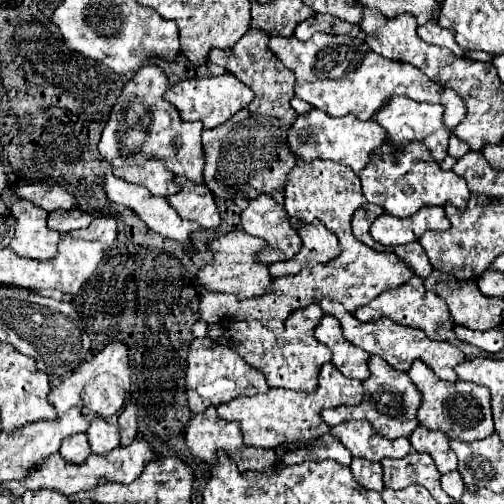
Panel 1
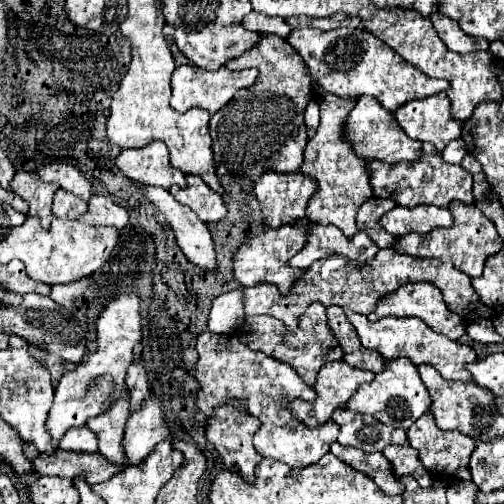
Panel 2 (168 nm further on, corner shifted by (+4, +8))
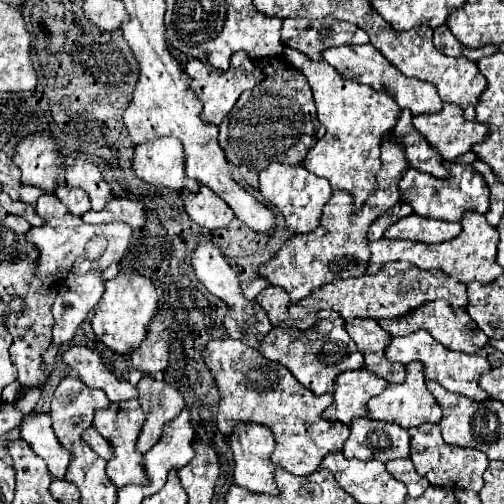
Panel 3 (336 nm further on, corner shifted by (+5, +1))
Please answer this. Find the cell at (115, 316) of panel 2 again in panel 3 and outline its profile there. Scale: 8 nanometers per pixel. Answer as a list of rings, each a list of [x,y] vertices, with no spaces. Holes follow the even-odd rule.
[[[119,273],[115,279],[105,283],[105,293],[101,303],[91,317],[93,331],[99,341],[103,341],[113,353],[127,355],[141,345],[147,335],[147,327],[157,311],[157,291],[155,285],[137,273]]]

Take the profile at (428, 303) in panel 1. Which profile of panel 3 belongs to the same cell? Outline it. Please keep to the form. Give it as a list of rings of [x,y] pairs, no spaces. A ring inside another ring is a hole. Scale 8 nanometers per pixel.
[[[435,299],[433,303],[423,303],[421,307],[417,307],[417,311],[409,311],[409,315],[401,315],[401,319],[381,319],[377,323],[381,325],[381,329],[385,329],[391,335],[409,335],[417,329],[425,329],[433,335],[435,341],[439,341],[447,349],[469,353],[469,355],[477,353],[479,349],[483,349],[487,345],[487,335],[477,327],[477,323],[473,323],[473,319],[467,315],[467,311],[449,307],[449,303],[445,303],[445,299]]]

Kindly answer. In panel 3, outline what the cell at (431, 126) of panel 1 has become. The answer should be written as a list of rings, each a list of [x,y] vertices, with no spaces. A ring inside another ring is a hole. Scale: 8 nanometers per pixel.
[[[445,103],[439,113],[413,117],[413,127],[445,161],[455,161],[455,157],[467,153],[471,145],[479,143],[487,133],[487,127],[477,121],[465,121],[461,107],[449,103]]]

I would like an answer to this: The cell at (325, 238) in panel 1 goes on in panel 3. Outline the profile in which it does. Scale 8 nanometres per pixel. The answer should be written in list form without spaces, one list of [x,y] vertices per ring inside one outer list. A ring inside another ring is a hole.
[[[465,211],[461,225],[463,225],[463,231],[457,239],[451,239],[451,241],[439,243],[433,247],[425,247],[425,243],[409,240],[379,239],[375,243],[369,243],[371,259],[367,263],[367,275],[377,273],[379,267],[389,261],[409,261],[421,269],[441,269],[449,277],[453,277],[461,283],[493,281],[497,275],[501,275],[501,267],[495,263],[497,243],[499,243],[497,229],[491,227],[481,213],[475,213],[475,211]]]

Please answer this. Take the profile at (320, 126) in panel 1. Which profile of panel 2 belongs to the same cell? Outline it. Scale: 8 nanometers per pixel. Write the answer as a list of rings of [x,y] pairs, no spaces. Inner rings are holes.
[[[362,96],[354,110],[348,116],[344,136],[354,144],[354,150],[362,156],[378,158],[390,164],[396,162],[416,162],[422,156],[422,142],[412,140],[406,136],[406,132],[398,126],[396,118],[392,116],[390,110],[386,110],[374,96]]]

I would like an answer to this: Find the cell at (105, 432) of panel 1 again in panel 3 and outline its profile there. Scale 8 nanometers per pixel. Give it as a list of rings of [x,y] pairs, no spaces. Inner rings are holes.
[[[127,399],[127,401],[121,401],[121,403],[109,403],[107,409],[101,409],[101,411],[95,413],[93,427],[113,447],[113,459],[107,461],[107,475],[117,487],[125,487],[129,483],[135,483],[135,485],[147,485],[149,483],[147,477],[145,477],[145,471],[143,471],[143,455],[135,449],[143,421],[145,421],[145,413],[141,411],[137,399]]]

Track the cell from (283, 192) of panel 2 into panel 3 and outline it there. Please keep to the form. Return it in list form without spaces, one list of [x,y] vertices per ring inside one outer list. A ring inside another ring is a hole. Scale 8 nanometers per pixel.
[[[271,163],[271,167],[261,171],[261,175],[259,175],[259,191],[261,191],[261,195],[265,197],[267,203],[273,203],[277,207],[277,211],[285,219],[287,229],[293,231],[293,233],[309,233],[309,231],[313,231],[319,225],[323,205],[333,195],[329,181],[309,173],[303,165],[289,167],[289,165],[281,165],[281,163]]]

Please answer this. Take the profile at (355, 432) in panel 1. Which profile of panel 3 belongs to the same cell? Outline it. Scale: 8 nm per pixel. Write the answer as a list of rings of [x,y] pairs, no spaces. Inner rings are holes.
[[[369,417],[353,419],[351,435],[343,443],[347,459],[389,461],[409,457],[409,433],[395,423],[375,421]]]

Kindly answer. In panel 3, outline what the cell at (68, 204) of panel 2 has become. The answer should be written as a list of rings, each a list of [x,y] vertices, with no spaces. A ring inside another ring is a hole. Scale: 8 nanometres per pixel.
[[[57,187],[55,195],[57,195],[57,199],[61,199],[61,203],[65,203],[65,207],[69,207],[69,211],[73,211],[73,215],[85,215],[91,209],[87,193],[81,189]]]

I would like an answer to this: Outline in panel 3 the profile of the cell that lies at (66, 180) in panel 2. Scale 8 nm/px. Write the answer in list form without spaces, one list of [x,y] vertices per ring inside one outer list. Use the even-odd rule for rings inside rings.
[[[75,159],[73,165],[67,167],[67,187],[81,187],[89,195],[91,209],[95,211],[103,209],[113,197],[109,185],[101,177],[99,167],[83,159]]]

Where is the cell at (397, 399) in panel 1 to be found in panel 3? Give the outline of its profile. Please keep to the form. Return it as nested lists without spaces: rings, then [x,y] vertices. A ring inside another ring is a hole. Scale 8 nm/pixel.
[[[413,361],[409,365],[405,365],[407,377],[403,383],[397,385],[389,385],[381,395],[373,397],[367,403],[367,415],[371,419],[381,419],[381,421],[389,421],[389,423],[397,423],[405,429],[417,427],[421,423],[437,423],[441,419],[441,409],[435,403],[433,395],[427,391],[425,387],[425,375],[423,375],[423,365],[419,361]]]

